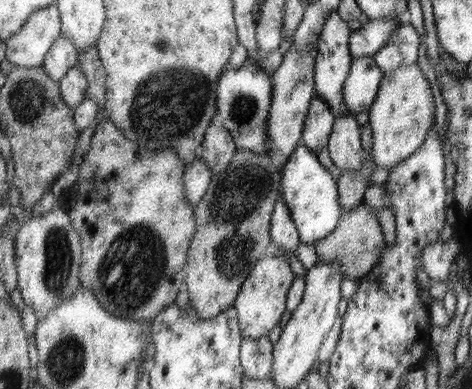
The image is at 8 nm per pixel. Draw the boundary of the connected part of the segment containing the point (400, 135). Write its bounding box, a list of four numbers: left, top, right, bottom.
[368,63,434,167]

